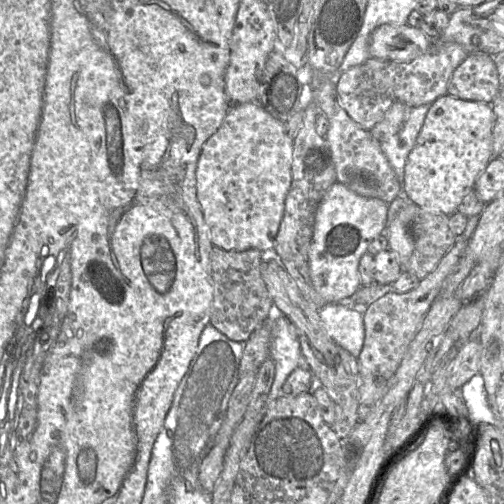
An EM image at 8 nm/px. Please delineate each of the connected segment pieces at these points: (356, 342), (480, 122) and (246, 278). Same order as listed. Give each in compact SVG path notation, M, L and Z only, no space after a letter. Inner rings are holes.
M327 304L319 311L326 334L355 358L361 353L365 338L363 313L343 304Z
M444 95L429 105L405 165L402 195L420 209L451 216L493 158L494 113L490 104Z
M213 247L210 251L213 300L209 324L232 341L245 343L266 319L270 319L274 315L275 308L260 273L260 265L264 255L266 254L255 249L236 252Z

